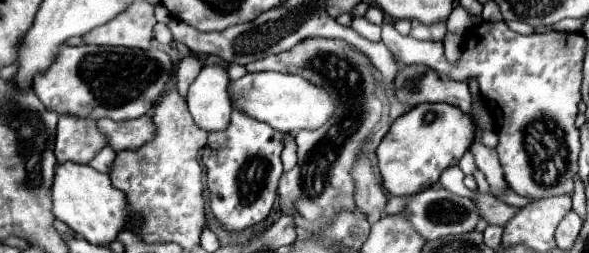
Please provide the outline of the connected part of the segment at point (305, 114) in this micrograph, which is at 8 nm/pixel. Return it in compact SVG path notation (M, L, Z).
M249 73L239 81L231 81L229 95L233 99L233 105L239 107L243 113L251 115L253 119L269 123L273 129L283 133L297 133L301 129L319 129L323 123L329 121L333 115L335 103L329 91L325 91L319 85L313 85L311 81L299 77L299 75L287 75L287 73Z

